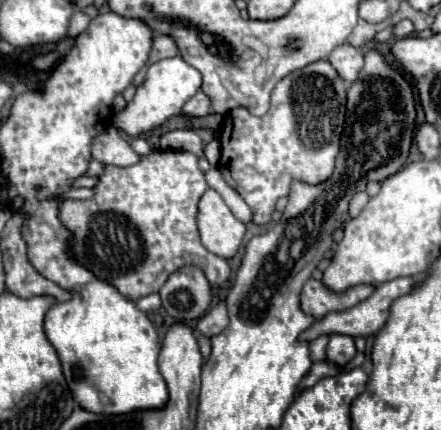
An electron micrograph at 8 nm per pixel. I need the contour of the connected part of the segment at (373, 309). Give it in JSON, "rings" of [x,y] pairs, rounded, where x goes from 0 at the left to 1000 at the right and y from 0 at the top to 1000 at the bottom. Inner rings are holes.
{"rings":[[[896,647],[896,651],[887,651],[887,656],[859,660],[859,665],[850,670],[850,679],[846,679],[832,698],[814,702],[810,712],[800,712],[791,726],[769,726],[769,730],[755,726],[755,730],[741,730],[737,740],[719,744],[705,763],[696,763],[696,767],[678,781],[678,791],[683,791],[683,795],[705,795],[705,791],[723,786],[723,781],[732,781],[732,777],[782,777],[782,781],[796,781],[796,786],[810,786],[810,781],[846,781],[846,777],[859,772],[859,763],[873,753],[873,744],[878,744],[878,735],[882,735],[882,712],[887,712],[887,702],[891,702],[896,693],[914,688],[914,684],[927,684],[932,670],[941,665],[941,656],[946,656],[941,647]]]}

